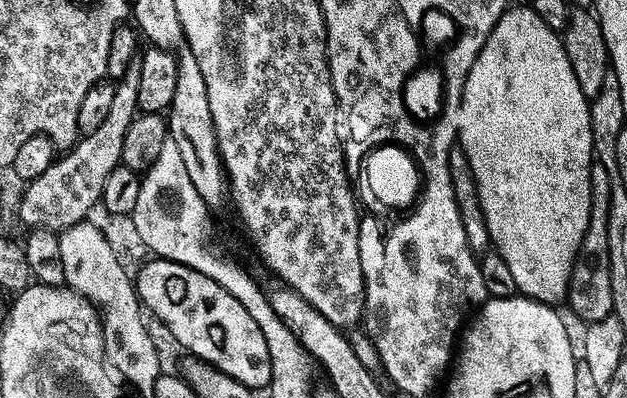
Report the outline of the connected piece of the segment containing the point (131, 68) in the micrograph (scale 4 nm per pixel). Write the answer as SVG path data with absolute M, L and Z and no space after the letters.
M137 55L130 60L126 66L126 72L115 83L114 101L110 103L110 112L106 112L106 120L102 120L102 125L96 131L83 135L76 145L65 153L68 154L65 158L57 157L48 165L46 172L42 172L42 176L38 176L33 182L23 187L24 195L20 198L20 218L28 225L26 227L59 232L85 221L91 215L88 213L100 202L106 176L110 176L110 172L114 172L114 168L121 165L122 140L126 140L126 128L130 128L130 124L138 116L138 83L140 81L142 81L142 60L140 55Z

